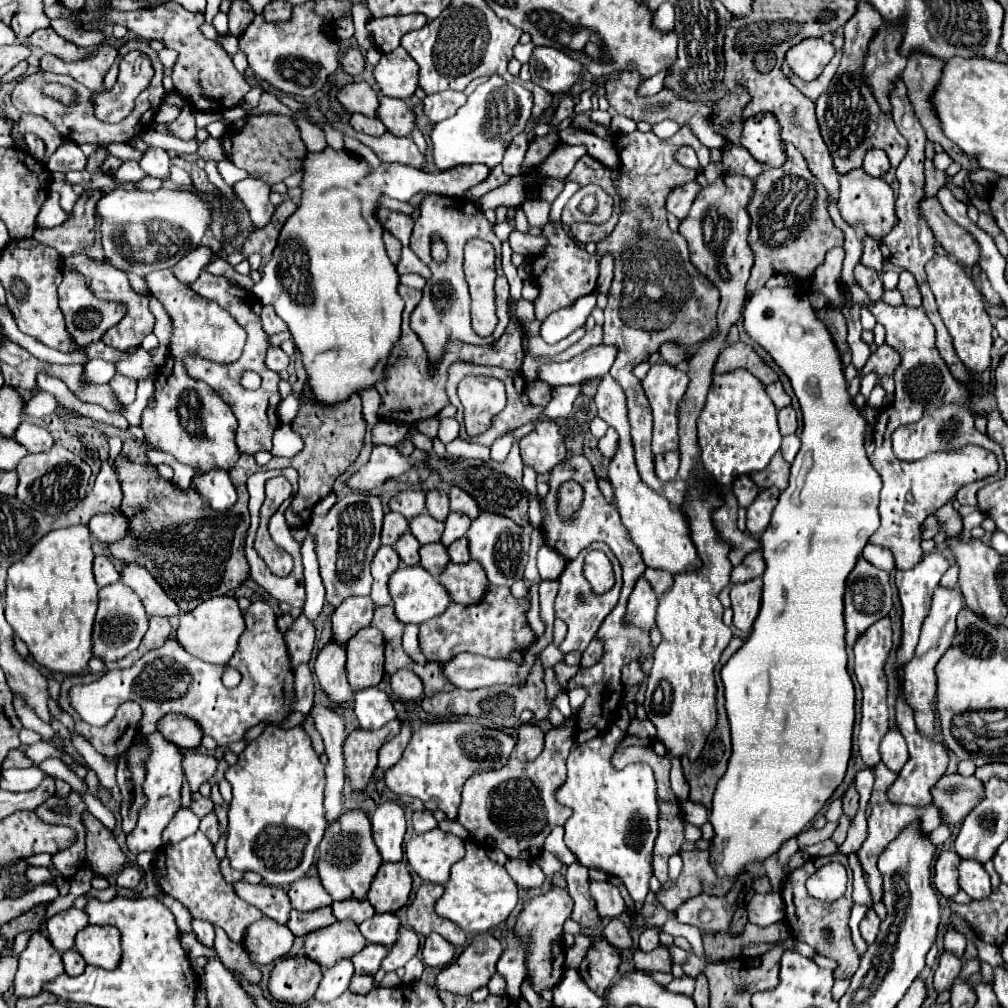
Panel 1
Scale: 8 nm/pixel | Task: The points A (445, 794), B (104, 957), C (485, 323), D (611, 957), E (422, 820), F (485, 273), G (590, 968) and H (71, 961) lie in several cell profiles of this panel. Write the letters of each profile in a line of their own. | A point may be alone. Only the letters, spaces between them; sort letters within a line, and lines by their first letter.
A
B
C F
D G
E
H

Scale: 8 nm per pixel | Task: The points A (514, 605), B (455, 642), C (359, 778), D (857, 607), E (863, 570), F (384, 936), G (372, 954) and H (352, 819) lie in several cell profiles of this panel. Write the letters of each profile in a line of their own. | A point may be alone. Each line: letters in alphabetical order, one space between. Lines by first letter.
A B
C
D E
F
G
H

